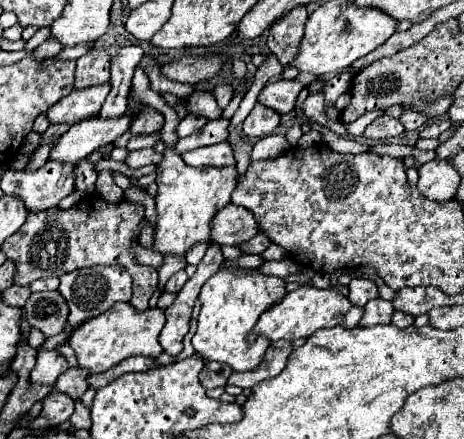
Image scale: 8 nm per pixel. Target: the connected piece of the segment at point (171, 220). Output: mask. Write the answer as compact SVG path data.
M136 67L134 79L132 79L132 87L130 87L130 95L134 101L142 101L148 103L150 107L154 107L156 111L160 111L166 117L166 123L160 131L162 143L166 145L164 149L164 157L158 163L158 177L156 177L156 185L158 185L158 195L156 195L156 211L158 211L158 227L154 231L154 251L160 251L162 255L172 253L172 255L186 255L192 245L196 245L198 241L210 241L210 223L214 219L214 215L226 207L230 203L230 195L236 189L236 165L228 165L228 167L188 167L182 157L174 151L174 145L178 141L176 135L176 127L178 127L178 115L176 111L166 105L166 101L150 89L150 81L146 77L146 73Z

